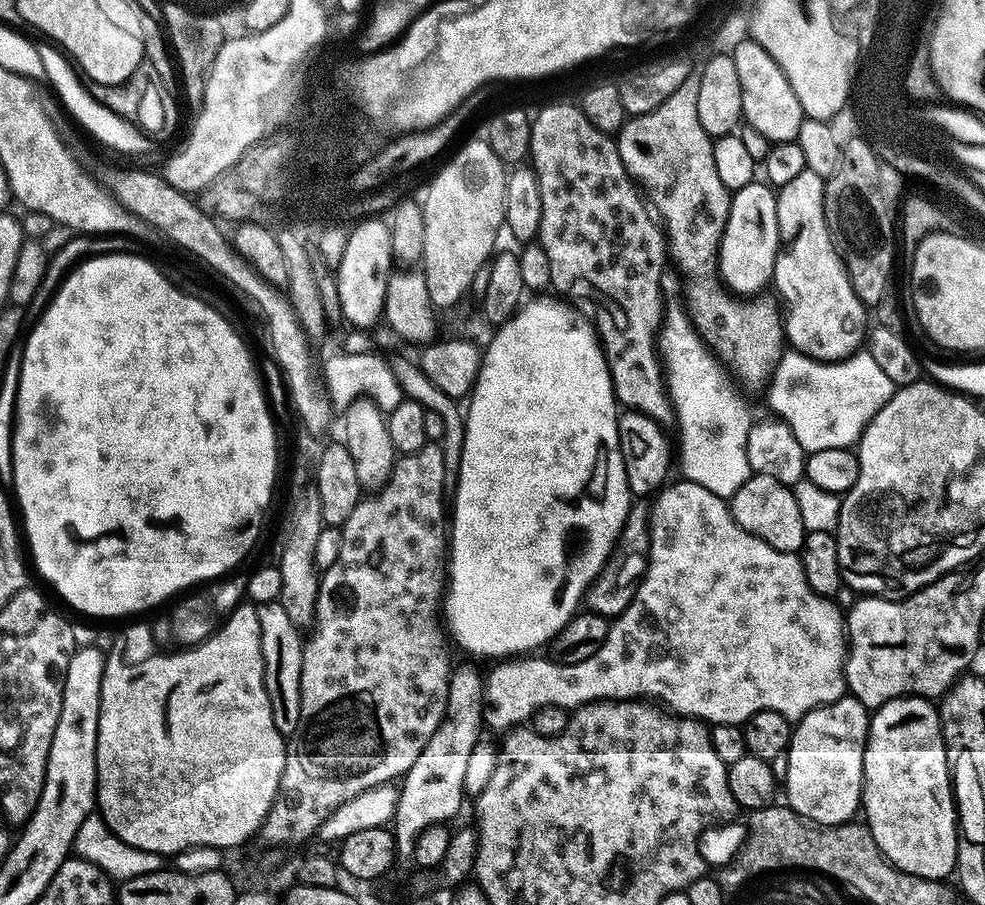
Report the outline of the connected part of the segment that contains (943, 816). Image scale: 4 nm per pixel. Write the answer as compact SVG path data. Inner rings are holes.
M899 696L897 700L886 702L882 707L871 713L868 726L868 741L864 747L864 795L862 797L862 816L866 821L874 842L882 850L882 854L895 868L902 869L906 874L914 874L918 878L947 881L948 875L957 871L956 841L958 839L958 817L956 801L952 787L950 757L944 748L944 739L940 733L940 714L937 705L931 699L922 696Z

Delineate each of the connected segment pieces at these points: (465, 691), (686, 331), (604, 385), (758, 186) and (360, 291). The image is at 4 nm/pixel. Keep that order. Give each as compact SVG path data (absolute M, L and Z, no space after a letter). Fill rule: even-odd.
M457 663L448 677L448 701L444 721L434 730L430 742L418 754L414 766L402 778L396 798L394 835L401 849L411 849L422 830L431 824L444 824L460 808L464 800L464 779L472 751L480 740L484 724L485 677L472 664Z
M665 269L660 276L663 306L656 347L662 363L665 391L672 404L674 422L678 424L680 474L683 479L705 486L715 496L726 500L752 475L746 444L754 422L745 402L728 384L724 366L697 335L685 303L679 298L681 290L678 271Z
M529 299L521 303L515 316L511 316L506 323L493 331L496 333L493 334L488 349L483 349L476 382L466 400L465 445L462 446L461 470L454 491L456 501L453 504L451 501L450 504L450 559L446 564L450 579L442 601L442 616L451 639L455 643L457 640L466 651L473 652L476 656L516 658L521 654L540 650L536 648L543 644L544 647L551 645L562 626L566 626L566 622L570 622L576 615L585 599L588 585L594 583L596 575L603 570L605 562L612 555L612 549L624 529L628 511L634 503L618 442L618 401L616 392L612 389L612 375L604 349L600 347L600 338L596 335L591 319L583 311L577 310L563 299L555 299Z
M753 182L733 192L718 257L718 275L725 285L733 293L744 296L767 289L764 287L773 283L772 275L780 245L776 192L764 182Z
M364 218L348 233L345 254L334 275L341 300L341 314L356 330L368 330L372 323L384 315L388 279L394 272L394 261L390 250L390 230L380 218Z

